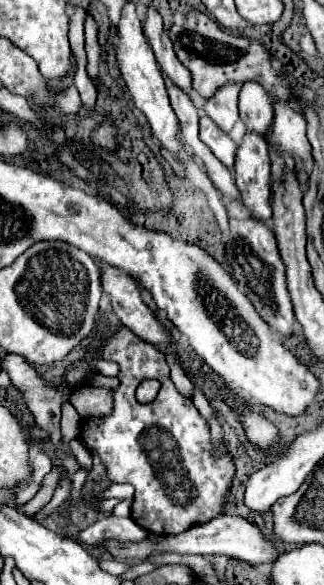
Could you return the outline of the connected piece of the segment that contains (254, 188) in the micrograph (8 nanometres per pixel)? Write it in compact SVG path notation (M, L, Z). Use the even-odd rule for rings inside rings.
M247 132L237 150L235 184L243 206L259 220L271 218L271 158L263 136Z

